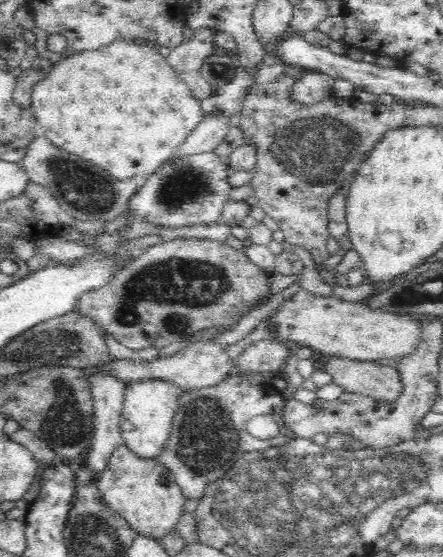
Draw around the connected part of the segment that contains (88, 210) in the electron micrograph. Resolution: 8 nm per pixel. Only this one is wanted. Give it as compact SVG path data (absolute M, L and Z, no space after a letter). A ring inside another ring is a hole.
M37 137L20 165L33 183L44 185L60 203L61 209L81 221L113 221L127 209L130 197L139 189L140 179L115 179L104 169L51 144L45 137Z

